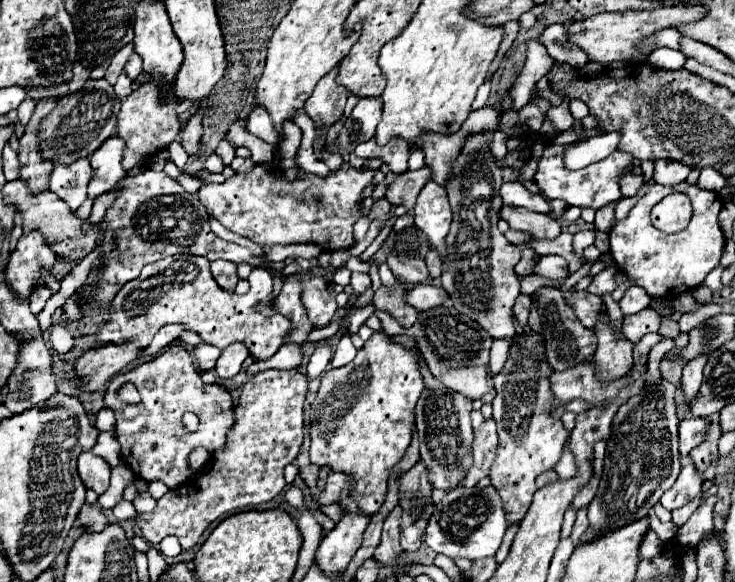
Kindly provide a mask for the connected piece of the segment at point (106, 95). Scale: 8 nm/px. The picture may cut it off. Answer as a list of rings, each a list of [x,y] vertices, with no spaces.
[[[104,77],[88,79],[80,91],[60,97],[56,109],[42,119],[40,125],[40,149],[44,159],[52,159],[54,163],[72,163],[78,157],[88,157],[114,133],[118,111],[120,99],[116,99],[112,85]]]

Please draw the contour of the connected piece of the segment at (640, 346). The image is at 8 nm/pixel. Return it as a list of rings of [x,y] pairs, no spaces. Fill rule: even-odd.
[[[648,333],[648,335],[644,335],[636,345],[634,345],[634,361],[644,361],[644,357],[648,355],[648,351],[656,345],[656,343],[660,343],[664,337],[660,335],[660,333]]]

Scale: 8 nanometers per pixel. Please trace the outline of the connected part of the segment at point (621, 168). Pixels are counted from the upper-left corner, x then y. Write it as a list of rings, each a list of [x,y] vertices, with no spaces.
[[[548,143],[542,151],[542,157],[538,159],[538,169],[534,175],[534,183],[540,187],[540,191],[548,199],[562,199],[568,205],[578,205],[578,207],[592,207],[600,209],[612,201],[618,201],[620,195],[620,177],[632,169],[632,155],[616,149],[612,155],[606,159],[592,163],[580,171],[568,171],[564,167],[564,151],[568,145],[556,145]]]

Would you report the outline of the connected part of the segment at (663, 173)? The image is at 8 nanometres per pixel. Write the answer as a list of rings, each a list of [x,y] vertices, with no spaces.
[[[658,159],[654,169],[654,181],[660,185],[676,185],[688,177],[692,169],[686,163],[676,163],[674,159]]]

